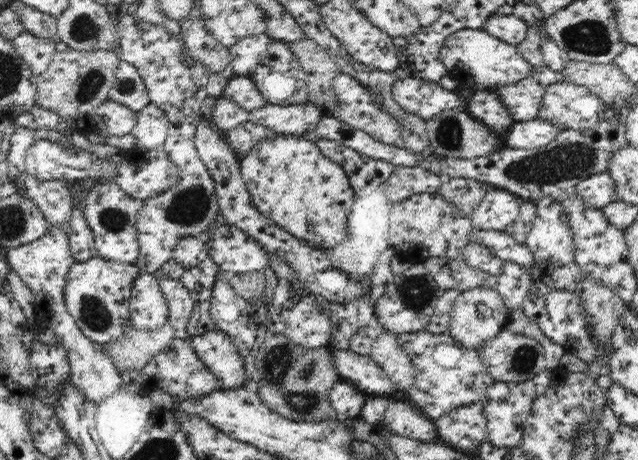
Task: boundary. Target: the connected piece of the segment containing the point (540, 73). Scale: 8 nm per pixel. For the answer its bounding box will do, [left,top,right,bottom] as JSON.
[497,64,564,122]

